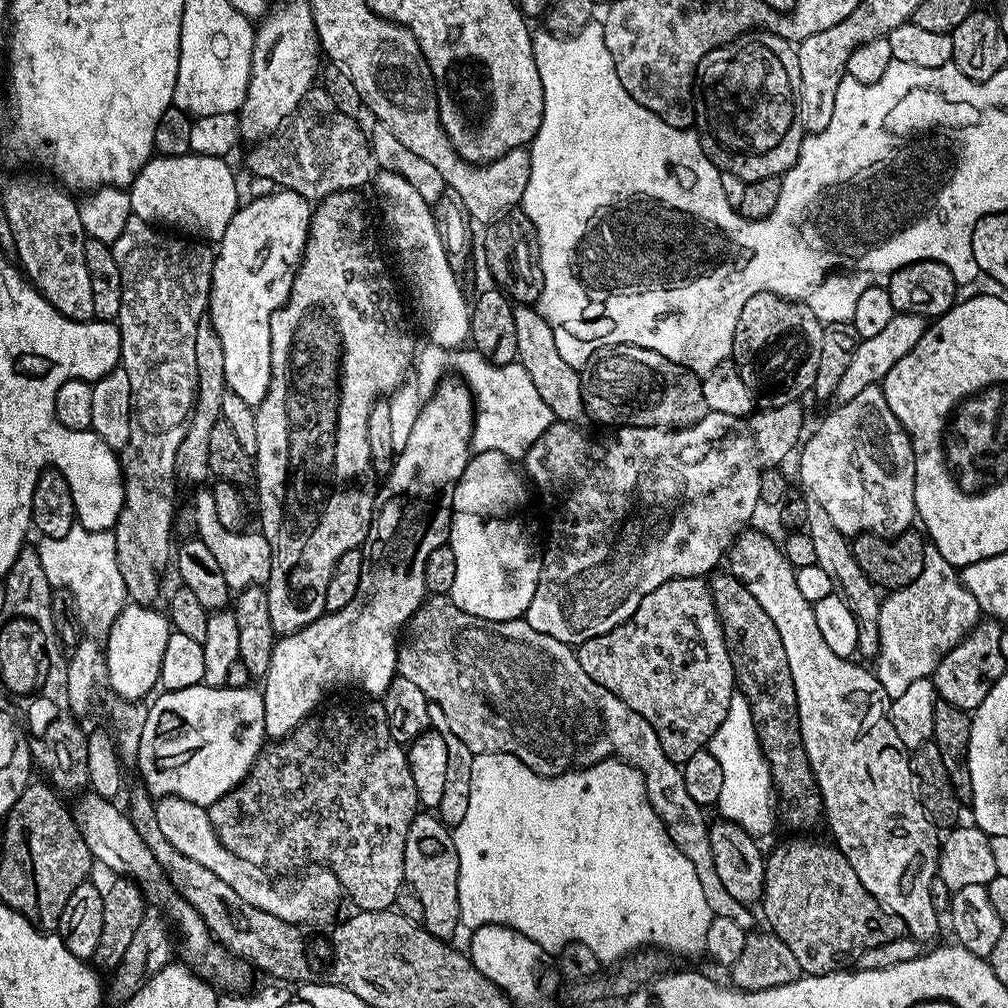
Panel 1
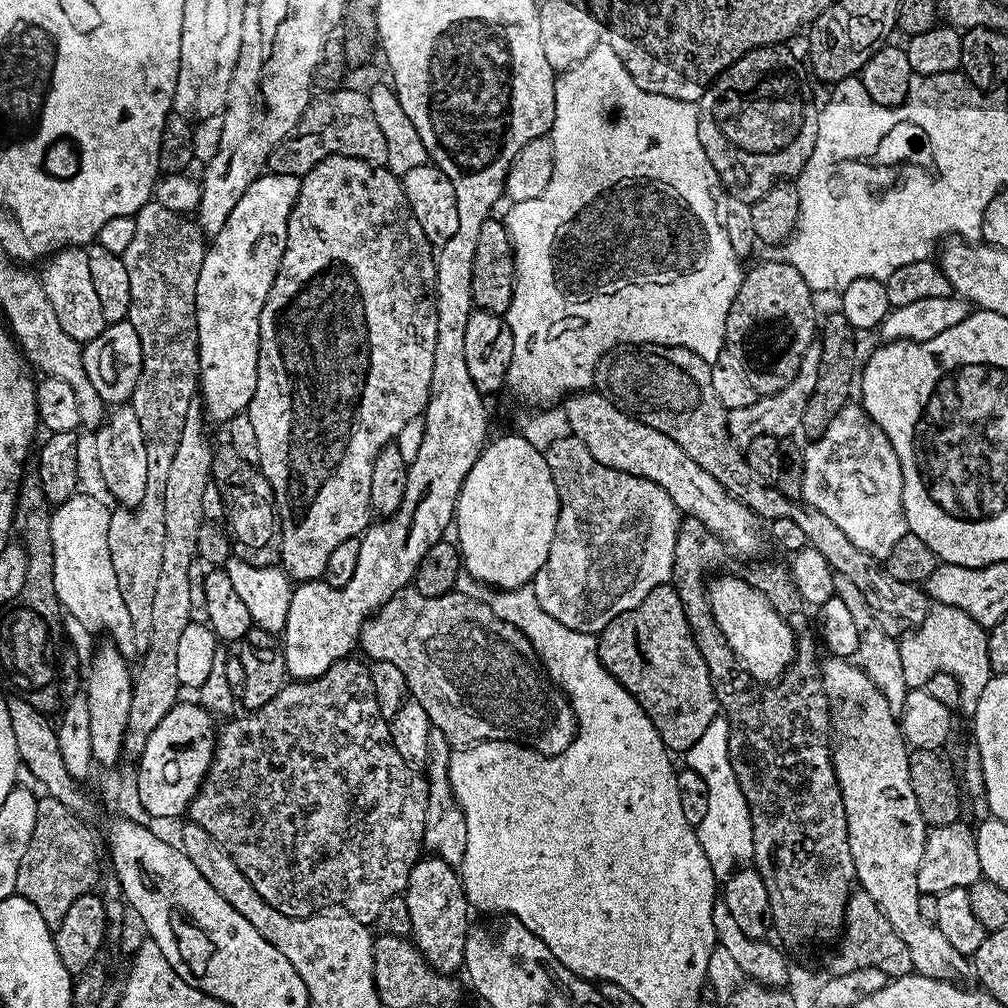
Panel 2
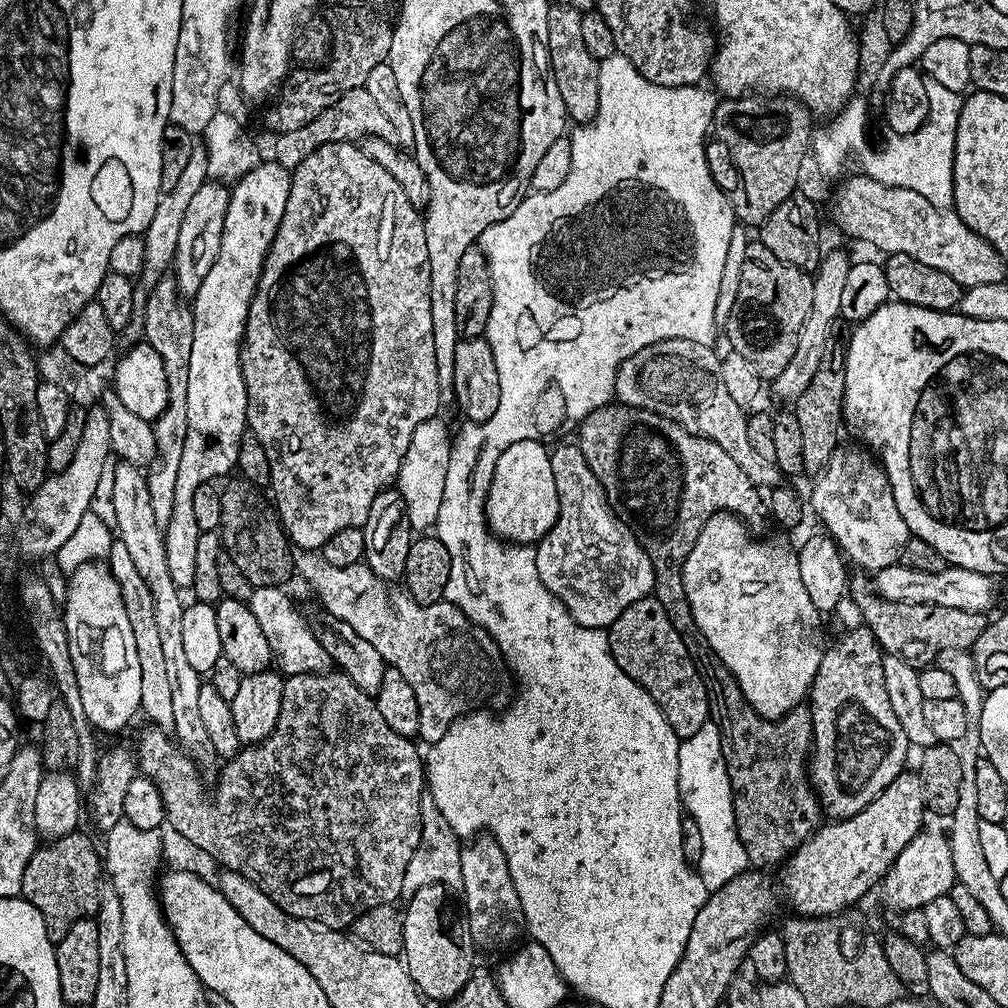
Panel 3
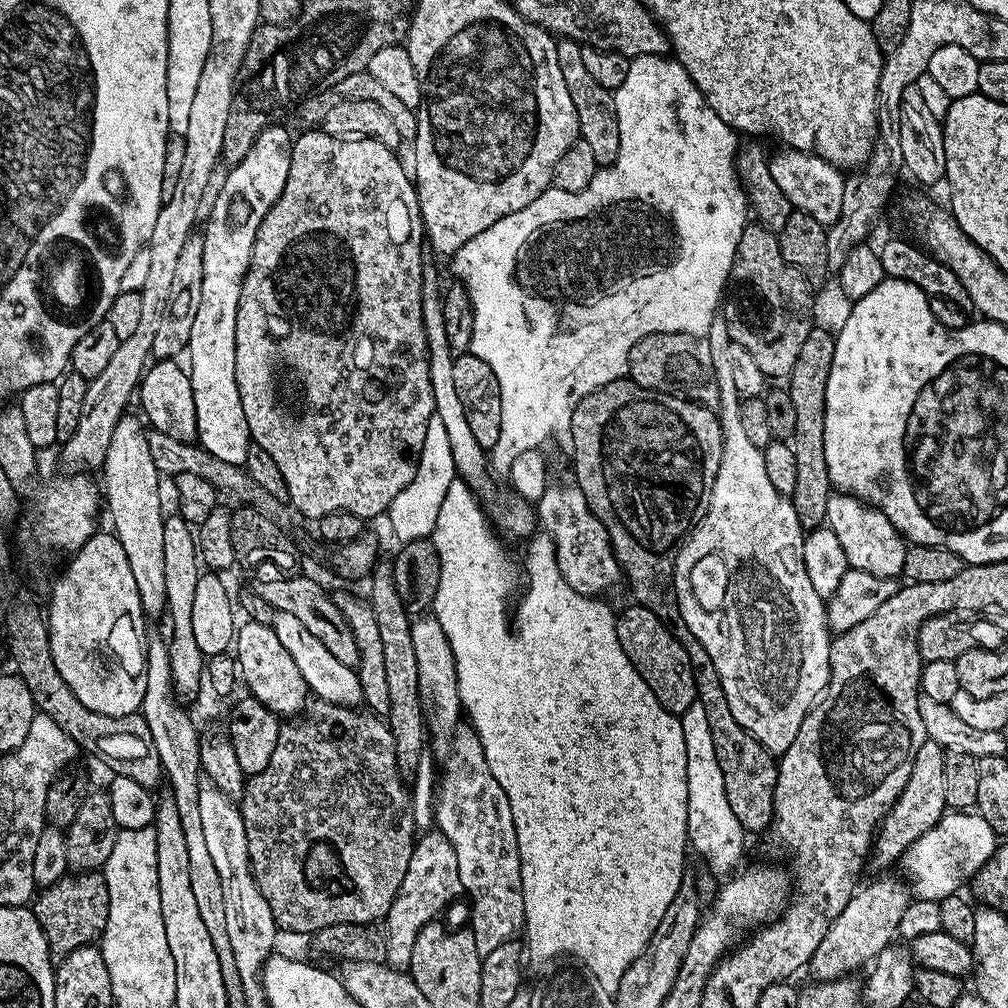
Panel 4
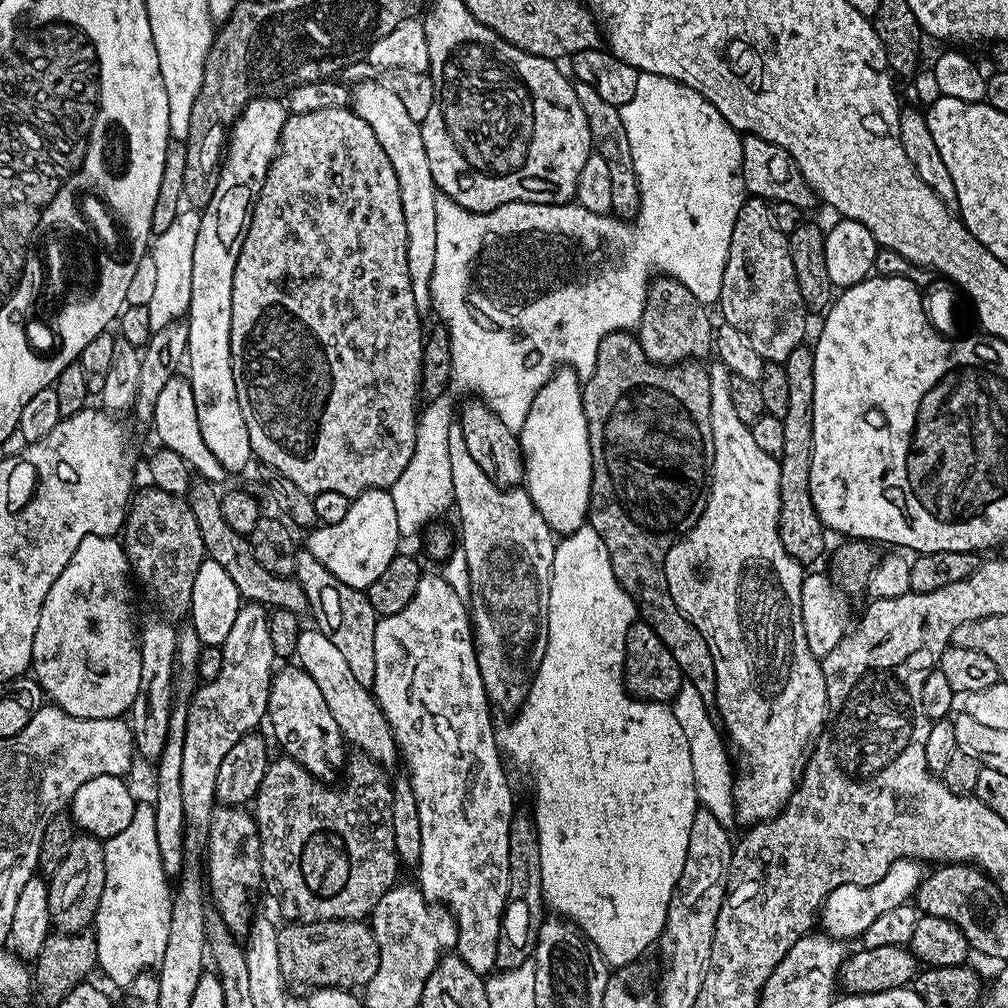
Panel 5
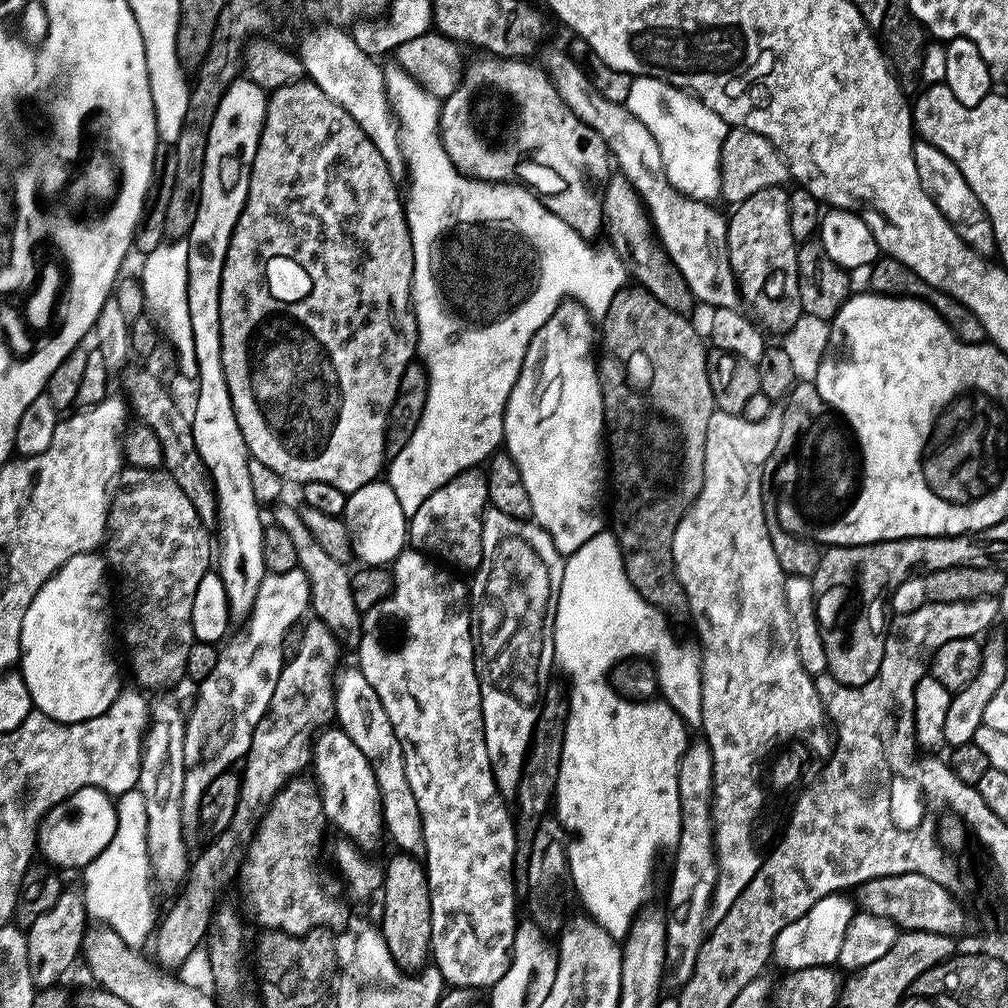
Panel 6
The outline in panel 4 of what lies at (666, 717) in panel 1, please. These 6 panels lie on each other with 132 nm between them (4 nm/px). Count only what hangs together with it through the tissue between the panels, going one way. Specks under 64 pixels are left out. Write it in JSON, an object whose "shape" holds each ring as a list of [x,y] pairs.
{"shape":[[[629,603],[629,608],[619,613],[616,629],[618,630],[618,642],[622,642],[622,650],[626,658],[642,674],[646,686],[654,690],[654,698],[662,702],[666,711],[675,716],[683,717],[686,710],[690,710],[692,704],[697,703],[696,687],[694,686],[694,670],[690,666],[690,658],[678,642],[678,638],[651,610],[646,610],[641,604]]]}

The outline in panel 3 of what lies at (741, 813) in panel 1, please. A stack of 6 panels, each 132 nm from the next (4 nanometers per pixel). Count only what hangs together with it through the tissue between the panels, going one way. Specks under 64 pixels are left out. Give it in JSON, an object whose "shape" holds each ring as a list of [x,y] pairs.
{"shape":[[[715,722],[704,724],[702,730],[698,730],[698,734],[690,734],[690,738],[681,740],[678,750],[678,770],[680,771],[678,786],[681,805],[687,815],[694,818],[698,830],[701,831],[702,854],[696,861],[696,871],[702,878],[703,885],[709,892],[713,892],[724,886],[726,882],[732,881],[736,876],[740,876],[749,867],[745,847],[738,838],[736,804],[734,803],[735,784],[732,782],[732,775],[728,773],[724,765],[720,728]]]}

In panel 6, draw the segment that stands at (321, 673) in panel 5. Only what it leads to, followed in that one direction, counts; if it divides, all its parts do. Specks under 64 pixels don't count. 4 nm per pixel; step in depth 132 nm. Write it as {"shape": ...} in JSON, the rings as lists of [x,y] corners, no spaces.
{"shape":[[[341,667],[335,673],[334,681],[335,723],[343,732],[350,734],[354,746],[358,746],[362,754],[366,754],[368,765],[374,770],[374,778],[380,791],[387,839],[389,836],[397,844],[395,847],[399,851],[417,858],[423,857],[422,814],[418,814],[418,802],[414,802],[414,790],[410,790],[410,782],[406,778],[406,762],[400,764],[400,756],[404,753],[402,742],[398,742],[398,734],[394,734],[394,726],[390,726],[386,706],[382,706],[374,686],[366,682],[359,667]]]}

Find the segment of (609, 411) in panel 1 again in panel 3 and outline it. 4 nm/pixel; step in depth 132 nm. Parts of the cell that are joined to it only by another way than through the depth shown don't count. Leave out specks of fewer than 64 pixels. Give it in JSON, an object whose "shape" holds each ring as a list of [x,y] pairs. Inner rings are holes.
{"shape":[[[663,340],[654,342],[638,354],[620,363],[616,375],[615,399],[626,406],[645,408],[659,416],[669,416],[675,424],[680,424],[693,436],[705,436],[713,440],[742,466],[746,478],[757,486],[772,486],[781,479],[775,463],[762,458],[750,447],[746,438],[748,416],[745,409],[730,398],[726,385],[722,383],[721,357],[717,349],[707,344],[689,340]],[[856,575],[849,579],[847,595],[850,600],[852,596],[856,603],[856,608],[864,619],[861,620],[863,627],[872,631],[887,655],[902,658],[911,668],[919,670],[929,667],[946,650],[971,649],[978,634],[982,634],[982,630],[986,630],[990,622],[989,617],[982,612],[935,608],[914,602],[890,602],[877,594],[873,581],[867,575]]]}

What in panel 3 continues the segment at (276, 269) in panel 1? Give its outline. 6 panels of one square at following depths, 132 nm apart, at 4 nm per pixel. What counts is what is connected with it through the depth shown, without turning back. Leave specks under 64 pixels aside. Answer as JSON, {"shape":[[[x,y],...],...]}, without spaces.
{"shape":[[[261,162],[235,181],[228,198],[218,258],[214,258],[210,274],[206,274],[190,304],[194,346],[190,346],[190,378],[186,386],[188,433],[182,446],[180,469],[170,488],[172,498],[164,533],[166,566],[181,590],[191,589],[194,582],[194,558],[201,534],[195,521],[194,490],[215,481],[215,476],[227,477],[227,472],[232,472],[239,462],[242,430],[248,428],[248,399],[240,365],[244,323],[260,271],[264,269],[264,259],[282,222],[291,185],[291,171],[275,162]]]}

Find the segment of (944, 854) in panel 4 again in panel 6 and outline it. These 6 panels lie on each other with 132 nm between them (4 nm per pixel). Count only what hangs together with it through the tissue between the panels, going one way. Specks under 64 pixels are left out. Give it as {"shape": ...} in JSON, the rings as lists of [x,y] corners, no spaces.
{"shape":[[[833,894],[814,902],[809,912],[790,922],[778,933],[776,941],[772,943],[772,960],[780,970],[793,972],[803,968],[836,964],[838,950],[842,948],[842,938],[846,938],[846,926],[850,926],[858,911],[857,905],[846,897],[844,894]]]}

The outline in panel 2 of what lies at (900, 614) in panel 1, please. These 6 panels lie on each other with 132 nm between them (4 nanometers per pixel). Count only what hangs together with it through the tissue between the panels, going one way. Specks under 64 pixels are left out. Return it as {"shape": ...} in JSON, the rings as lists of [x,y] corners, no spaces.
{"shape":[[[933,603],[923,622],[900,640],[900,653],[902,666],[906,670],[928,668],[927,670],[950,674],[960,687],[962,712],[965,712],[968,718],[975,717],[978,698],[982,698],[982,690],[986,690],[986,682],[992,680],[994,673],[990,666],[988,632],[978,622],[974,622],[970,614],[954,606]]]}

